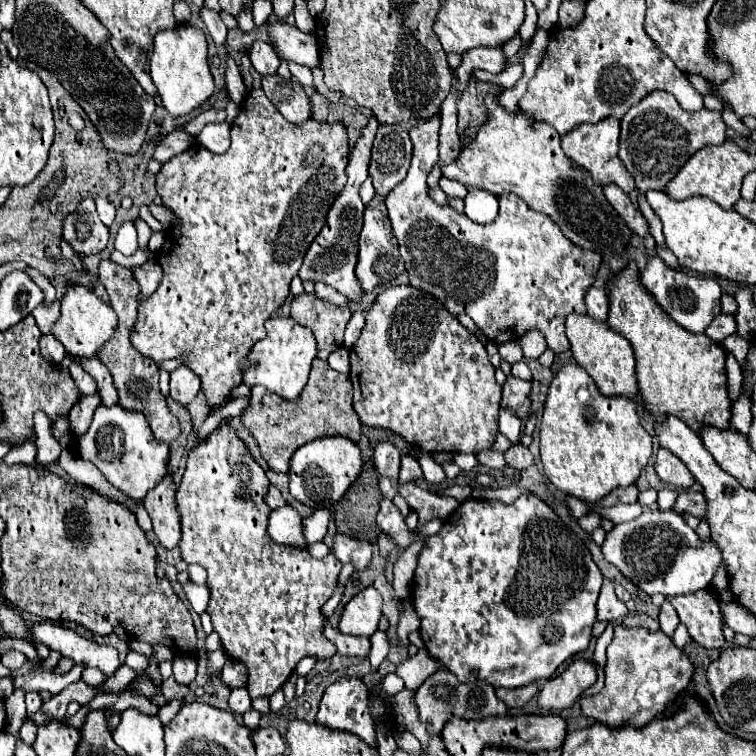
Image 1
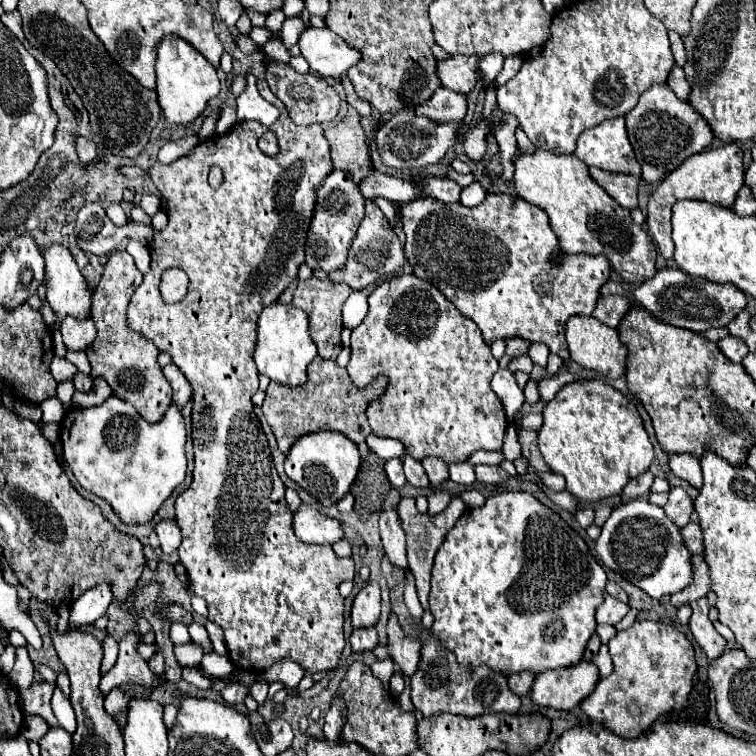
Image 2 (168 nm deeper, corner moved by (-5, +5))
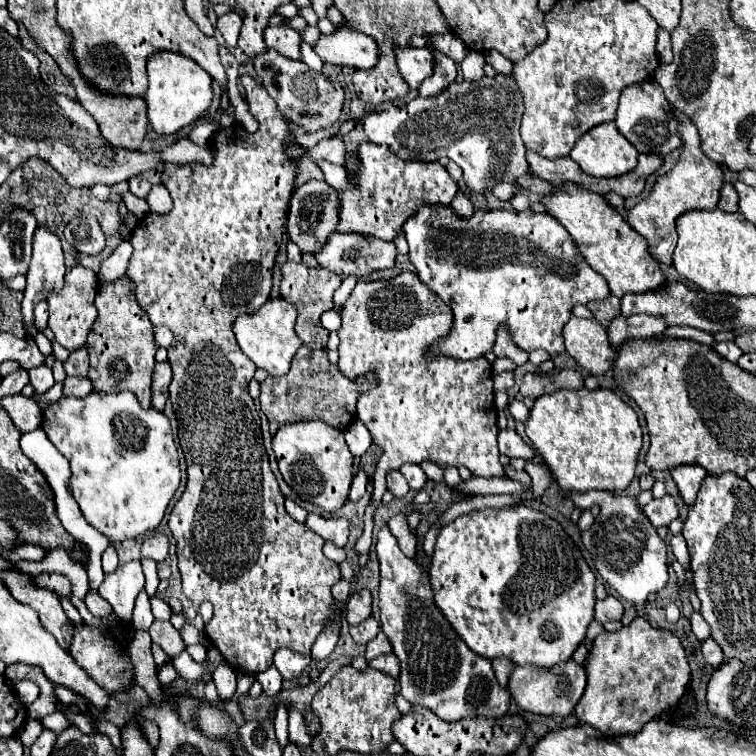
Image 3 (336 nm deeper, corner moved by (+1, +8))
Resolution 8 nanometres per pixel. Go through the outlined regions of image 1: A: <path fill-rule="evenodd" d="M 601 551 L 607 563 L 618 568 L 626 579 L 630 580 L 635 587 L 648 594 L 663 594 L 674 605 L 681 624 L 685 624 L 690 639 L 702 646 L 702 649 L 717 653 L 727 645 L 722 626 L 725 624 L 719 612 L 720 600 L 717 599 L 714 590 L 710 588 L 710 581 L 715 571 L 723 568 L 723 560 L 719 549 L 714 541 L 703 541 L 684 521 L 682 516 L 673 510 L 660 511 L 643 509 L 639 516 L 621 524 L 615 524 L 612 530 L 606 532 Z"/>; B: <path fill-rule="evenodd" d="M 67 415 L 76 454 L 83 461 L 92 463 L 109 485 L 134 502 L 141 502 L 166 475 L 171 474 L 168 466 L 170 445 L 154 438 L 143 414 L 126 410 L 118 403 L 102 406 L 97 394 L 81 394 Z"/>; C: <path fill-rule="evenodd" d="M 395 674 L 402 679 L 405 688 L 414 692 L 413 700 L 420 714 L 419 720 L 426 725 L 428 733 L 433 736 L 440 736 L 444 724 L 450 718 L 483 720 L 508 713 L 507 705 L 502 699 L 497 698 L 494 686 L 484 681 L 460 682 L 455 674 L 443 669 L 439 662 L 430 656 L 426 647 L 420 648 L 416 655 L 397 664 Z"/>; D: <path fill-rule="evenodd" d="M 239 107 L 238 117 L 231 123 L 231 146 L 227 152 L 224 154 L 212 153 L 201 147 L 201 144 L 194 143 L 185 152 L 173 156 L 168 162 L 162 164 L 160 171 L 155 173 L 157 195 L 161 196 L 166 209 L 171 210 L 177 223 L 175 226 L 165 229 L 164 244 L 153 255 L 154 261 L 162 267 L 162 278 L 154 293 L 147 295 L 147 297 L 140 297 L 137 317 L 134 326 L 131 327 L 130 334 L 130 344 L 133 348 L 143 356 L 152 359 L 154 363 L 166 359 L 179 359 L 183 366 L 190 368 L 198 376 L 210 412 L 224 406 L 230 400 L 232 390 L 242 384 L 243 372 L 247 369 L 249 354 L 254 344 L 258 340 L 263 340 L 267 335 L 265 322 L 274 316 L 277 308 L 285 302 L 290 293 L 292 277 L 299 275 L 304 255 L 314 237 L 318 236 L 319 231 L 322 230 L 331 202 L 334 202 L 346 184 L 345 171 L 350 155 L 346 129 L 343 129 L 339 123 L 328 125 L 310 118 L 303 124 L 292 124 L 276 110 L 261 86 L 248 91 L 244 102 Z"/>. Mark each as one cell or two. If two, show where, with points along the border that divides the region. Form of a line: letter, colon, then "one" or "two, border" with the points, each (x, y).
A: two, border (709, 588), (688, 593), (667, 597)
B: two, border (101, 405), (93, 412), (89, 425), (80, 434), (73, 435)
C: two, border (440, 666), (426, 679), (414, 693)
D: one

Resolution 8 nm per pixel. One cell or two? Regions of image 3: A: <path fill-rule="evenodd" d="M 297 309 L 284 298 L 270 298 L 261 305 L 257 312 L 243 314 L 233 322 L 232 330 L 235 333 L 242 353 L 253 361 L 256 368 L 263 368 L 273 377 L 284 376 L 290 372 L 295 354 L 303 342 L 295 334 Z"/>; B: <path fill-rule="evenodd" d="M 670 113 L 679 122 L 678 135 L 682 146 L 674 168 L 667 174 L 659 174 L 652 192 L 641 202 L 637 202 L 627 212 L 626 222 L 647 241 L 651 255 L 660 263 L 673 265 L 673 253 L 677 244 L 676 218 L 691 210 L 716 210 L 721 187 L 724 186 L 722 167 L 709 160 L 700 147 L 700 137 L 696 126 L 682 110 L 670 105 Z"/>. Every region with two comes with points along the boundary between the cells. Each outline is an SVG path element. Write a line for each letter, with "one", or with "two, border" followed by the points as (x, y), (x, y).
A: one
B: one

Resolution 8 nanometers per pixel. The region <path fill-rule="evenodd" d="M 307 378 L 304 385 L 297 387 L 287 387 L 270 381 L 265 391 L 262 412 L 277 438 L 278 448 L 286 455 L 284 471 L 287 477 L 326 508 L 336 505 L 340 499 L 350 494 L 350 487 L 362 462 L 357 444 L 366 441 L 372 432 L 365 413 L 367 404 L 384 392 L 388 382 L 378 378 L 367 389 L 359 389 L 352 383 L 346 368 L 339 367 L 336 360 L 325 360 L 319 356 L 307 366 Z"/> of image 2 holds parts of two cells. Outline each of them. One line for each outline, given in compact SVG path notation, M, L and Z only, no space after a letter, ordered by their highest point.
M319 356L307 366L307 378L304 385L297 387L270 381L265 391L262 412L277 438L281 453L287 455L299 437L318 431L339 432L356 444L366 441L372 432L365 413L367 404L384 392L388 382L378 378L367 389L359 389L352 383L346 368L339 367L336 360Z
M318 431L299 437L285 457L284 471L291 481L314 497L324 508L350 494L362 458L357 444L339 432Z

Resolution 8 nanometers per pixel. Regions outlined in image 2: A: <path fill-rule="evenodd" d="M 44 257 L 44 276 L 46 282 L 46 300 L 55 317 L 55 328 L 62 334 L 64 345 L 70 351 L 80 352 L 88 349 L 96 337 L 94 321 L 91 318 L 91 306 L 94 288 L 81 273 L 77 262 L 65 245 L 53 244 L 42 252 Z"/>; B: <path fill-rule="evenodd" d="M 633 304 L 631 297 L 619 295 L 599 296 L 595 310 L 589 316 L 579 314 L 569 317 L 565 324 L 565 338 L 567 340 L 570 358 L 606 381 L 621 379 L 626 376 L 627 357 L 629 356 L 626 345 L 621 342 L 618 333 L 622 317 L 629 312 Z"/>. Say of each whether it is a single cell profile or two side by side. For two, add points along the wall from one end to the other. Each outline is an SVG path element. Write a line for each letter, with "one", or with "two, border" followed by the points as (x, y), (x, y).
A: two, border (90, 318), (87, 317), (84, 320), (80, 320), (68, 315), (62, 321), (59, 328)
B: two, border (590, 315), (608, 326), (617, 328)

